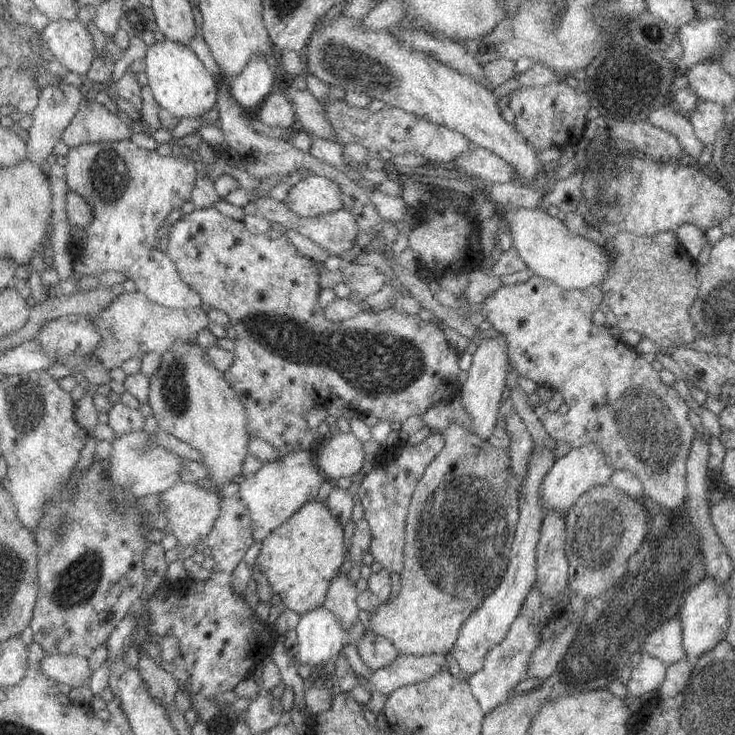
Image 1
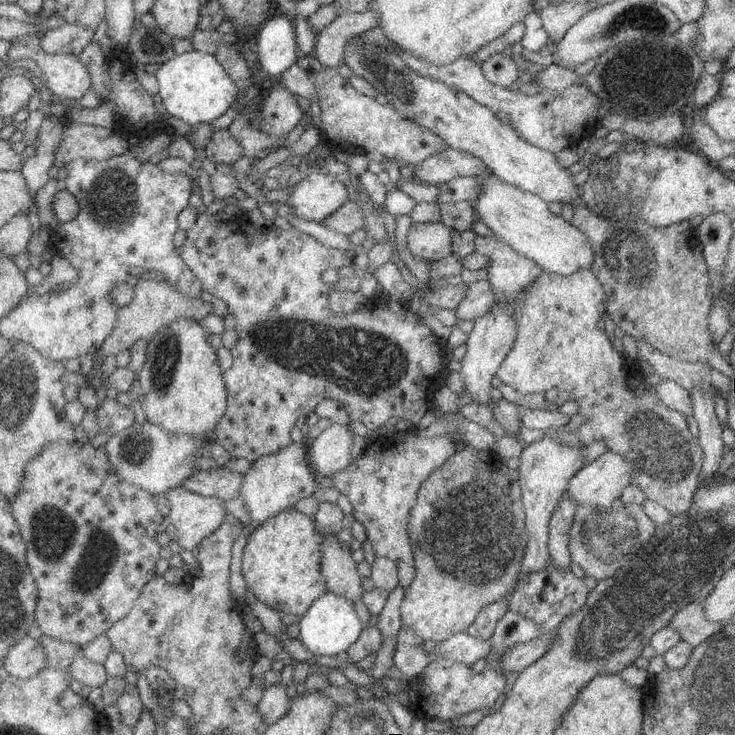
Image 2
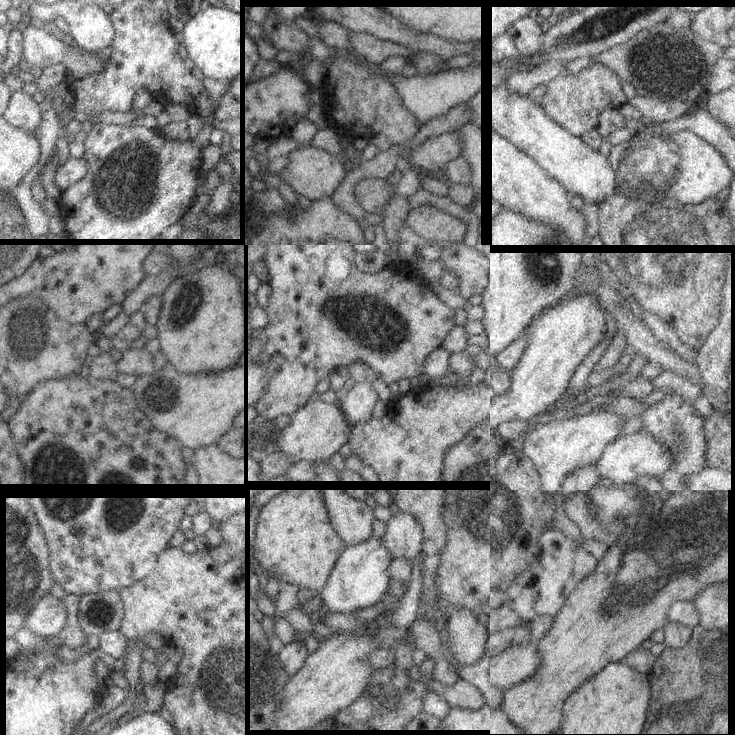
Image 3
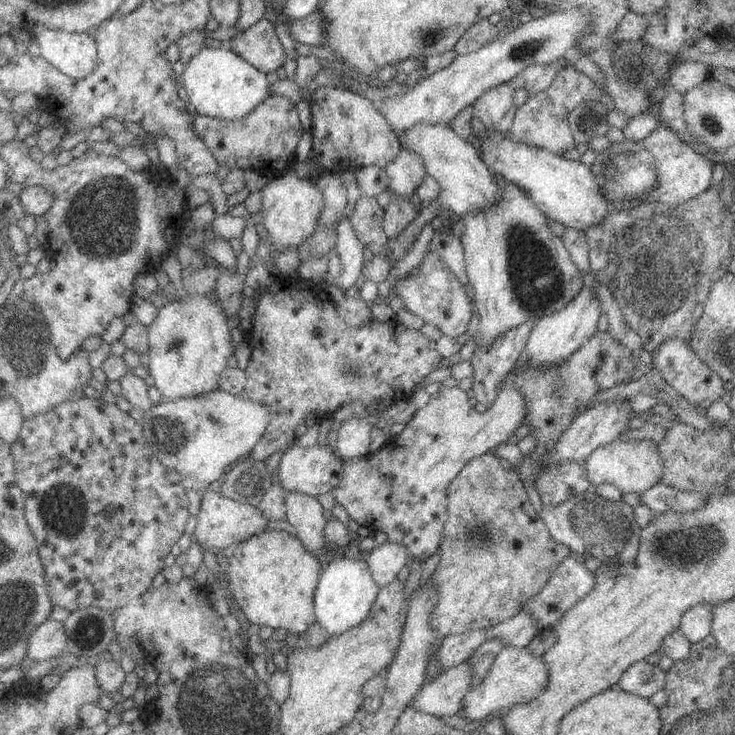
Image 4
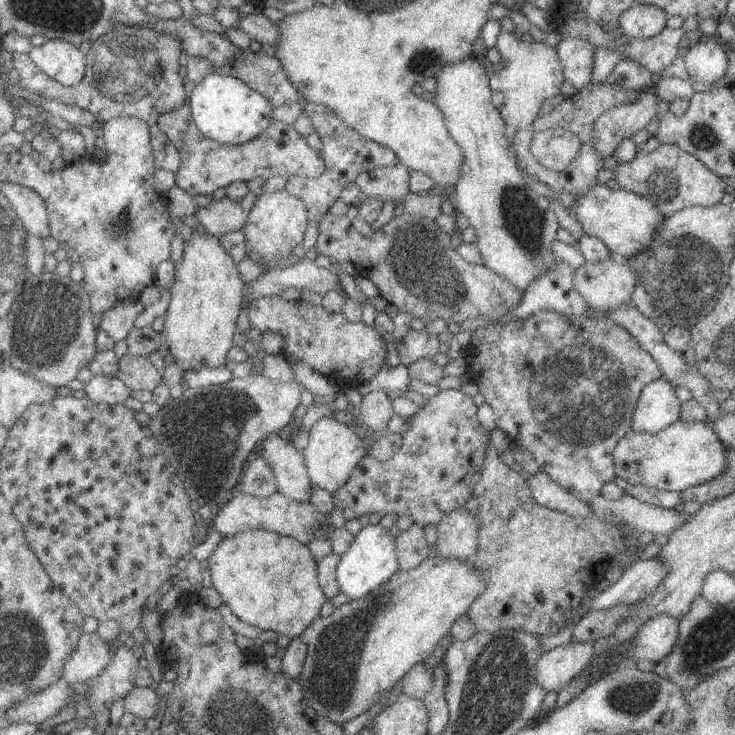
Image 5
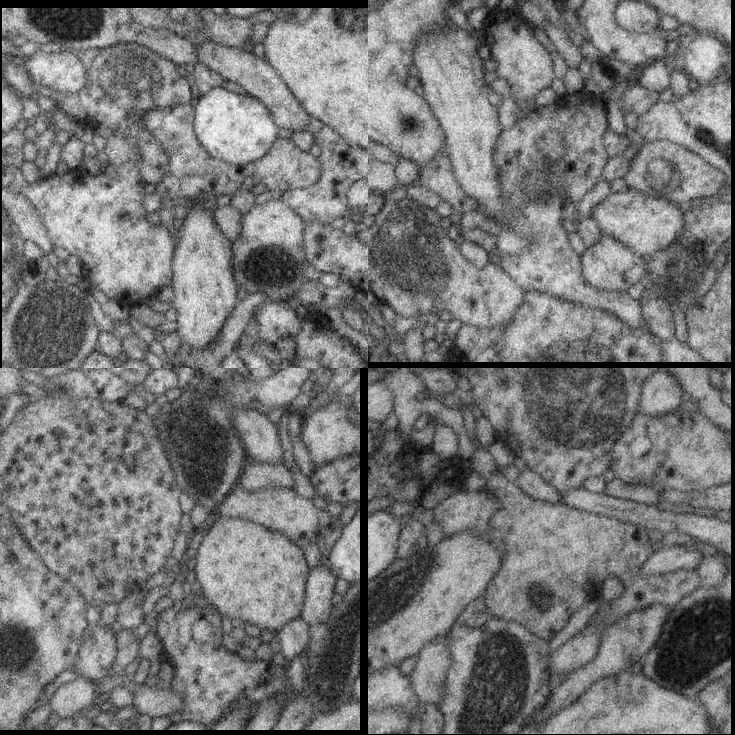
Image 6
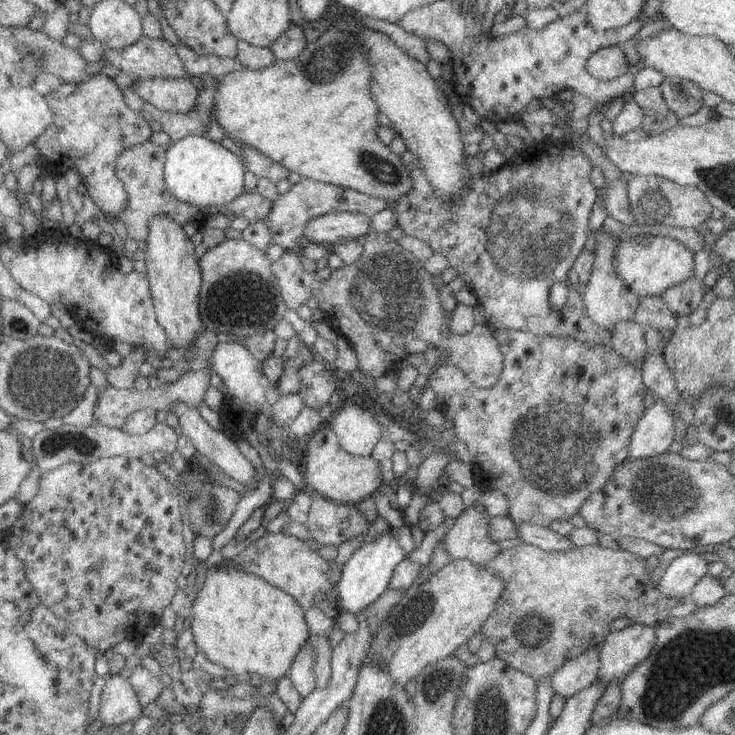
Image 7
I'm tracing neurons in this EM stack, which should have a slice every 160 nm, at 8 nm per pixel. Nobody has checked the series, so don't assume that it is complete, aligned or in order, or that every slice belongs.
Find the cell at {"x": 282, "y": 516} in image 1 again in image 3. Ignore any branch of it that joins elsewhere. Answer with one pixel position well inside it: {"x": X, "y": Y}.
{"x": 317, "y": 433}

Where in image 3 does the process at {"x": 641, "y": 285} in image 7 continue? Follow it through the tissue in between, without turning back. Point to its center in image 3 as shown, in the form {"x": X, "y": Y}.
{"x": 585, "y": 172}

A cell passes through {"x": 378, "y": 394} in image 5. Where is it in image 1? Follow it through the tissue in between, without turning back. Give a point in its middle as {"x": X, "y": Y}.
{"x": 343, "y": 456}

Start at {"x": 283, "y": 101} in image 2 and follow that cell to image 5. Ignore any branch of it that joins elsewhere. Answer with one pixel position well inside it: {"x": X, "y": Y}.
{"x": 205, "y": 166}

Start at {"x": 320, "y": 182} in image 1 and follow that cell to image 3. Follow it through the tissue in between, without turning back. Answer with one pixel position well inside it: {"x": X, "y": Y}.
{"x": 313, "y": 174}

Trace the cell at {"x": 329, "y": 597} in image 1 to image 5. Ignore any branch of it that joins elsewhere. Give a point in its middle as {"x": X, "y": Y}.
{"x": 292, "y": 476}

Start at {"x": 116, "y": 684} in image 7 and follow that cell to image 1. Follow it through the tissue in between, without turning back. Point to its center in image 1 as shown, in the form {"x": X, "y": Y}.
{"x": 8, "y": 664}

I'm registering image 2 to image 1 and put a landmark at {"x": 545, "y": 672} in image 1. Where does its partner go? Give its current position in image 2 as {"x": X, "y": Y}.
{"x": 557, "y": 647}

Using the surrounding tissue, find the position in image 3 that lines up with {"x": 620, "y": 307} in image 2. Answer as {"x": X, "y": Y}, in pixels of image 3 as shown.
{"x": 633, "y": 289}

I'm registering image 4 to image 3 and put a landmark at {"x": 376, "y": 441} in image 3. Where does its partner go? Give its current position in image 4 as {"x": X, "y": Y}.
{"x": 357, "y": 484}

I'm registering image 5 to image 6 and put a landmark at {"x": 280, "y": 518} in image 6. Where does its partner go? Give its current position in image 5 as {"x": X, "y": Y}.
{"x": 288, "y": 524}

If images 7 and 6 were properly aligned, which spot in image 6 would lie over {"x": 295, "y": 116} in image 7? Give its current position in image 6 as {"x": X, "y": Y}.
{"x": 330, "y": 72}

